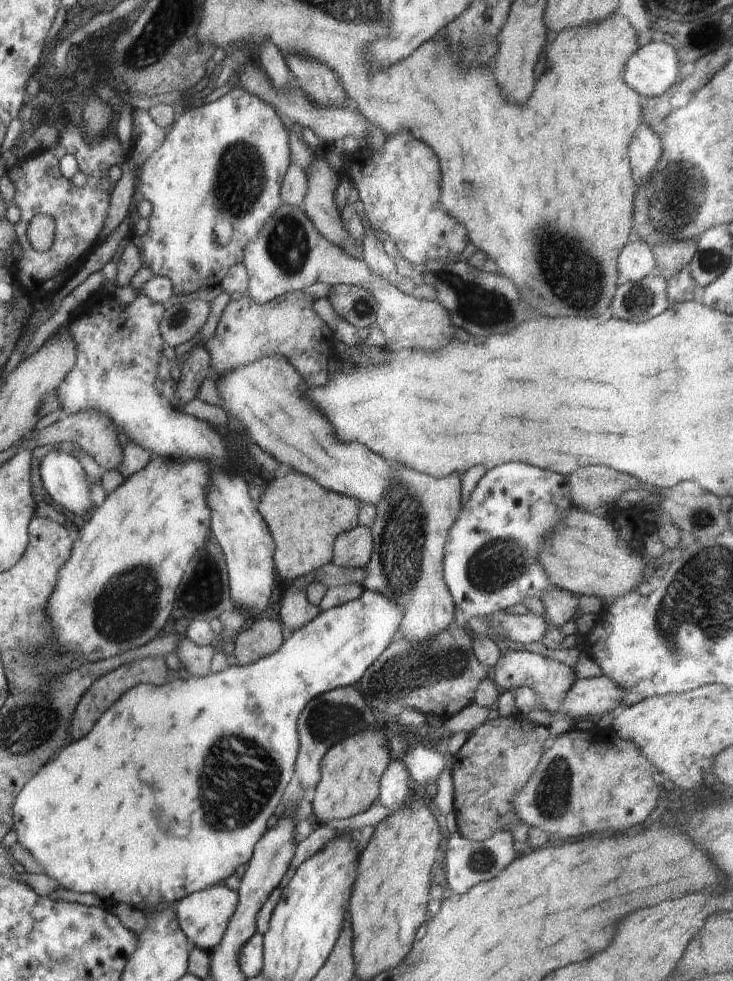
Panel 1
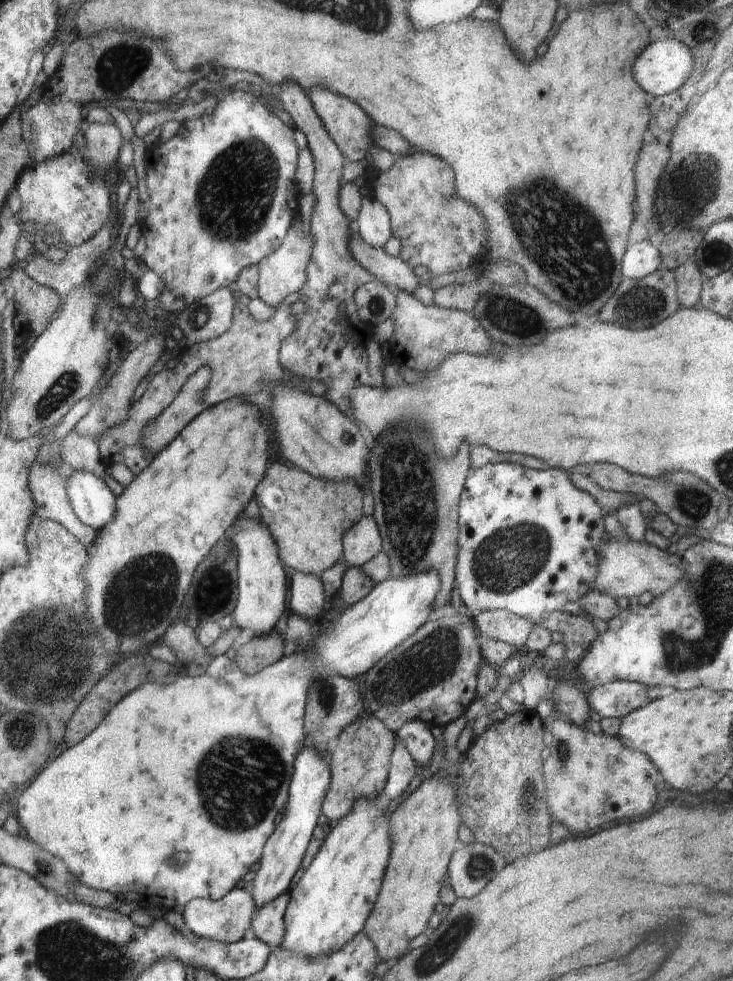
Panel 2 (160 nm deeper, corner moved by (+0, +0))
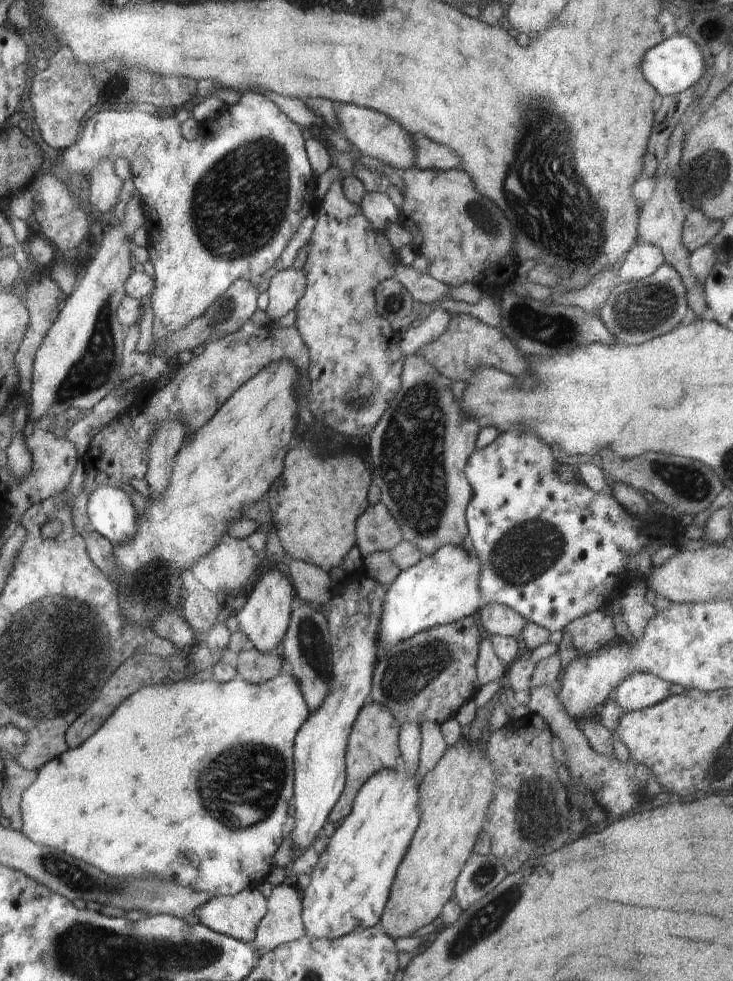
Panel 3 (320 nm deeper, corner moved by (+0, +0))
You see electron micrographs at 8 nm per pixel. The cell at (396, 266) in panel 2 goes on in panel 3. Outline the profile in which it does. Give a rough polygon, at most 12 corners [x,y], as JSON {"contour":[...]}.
{"contour":[[400,263],[392,279],[415,303],[438,305],[450,287]]}

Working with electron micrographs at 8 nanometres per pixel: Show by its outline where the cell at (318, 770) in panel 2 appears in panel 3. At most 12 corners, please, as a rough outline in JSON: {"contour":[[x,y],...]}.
{"contour":[[386,586],[331,597],[332,684],[293,745],[294,854],[346,783],[346,742],[372,688]]}

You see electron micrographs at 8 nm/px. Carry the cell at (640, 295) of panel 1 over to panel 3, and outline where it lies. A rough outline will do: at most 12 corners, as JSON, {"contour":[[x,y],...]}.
{"contour":[[664,263],[620,280],[597,314],[616,342],[682,323],[683,279]]}

